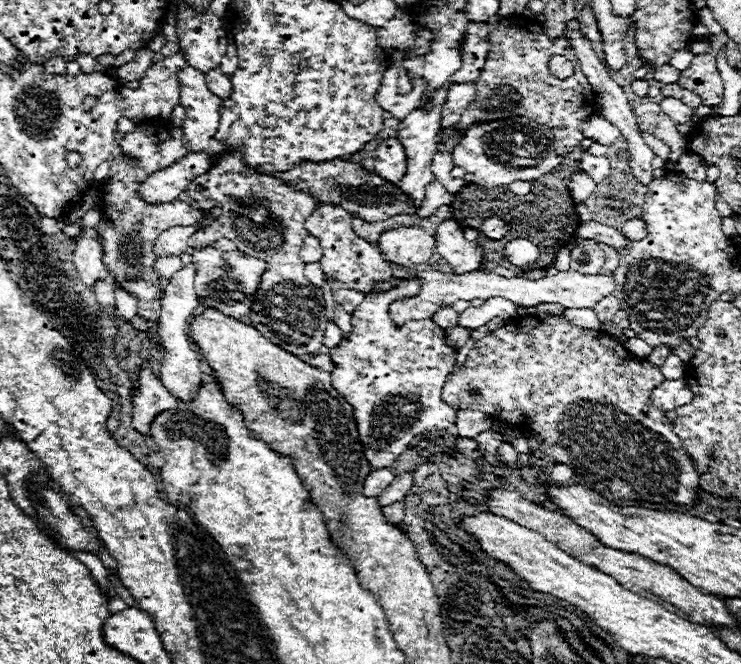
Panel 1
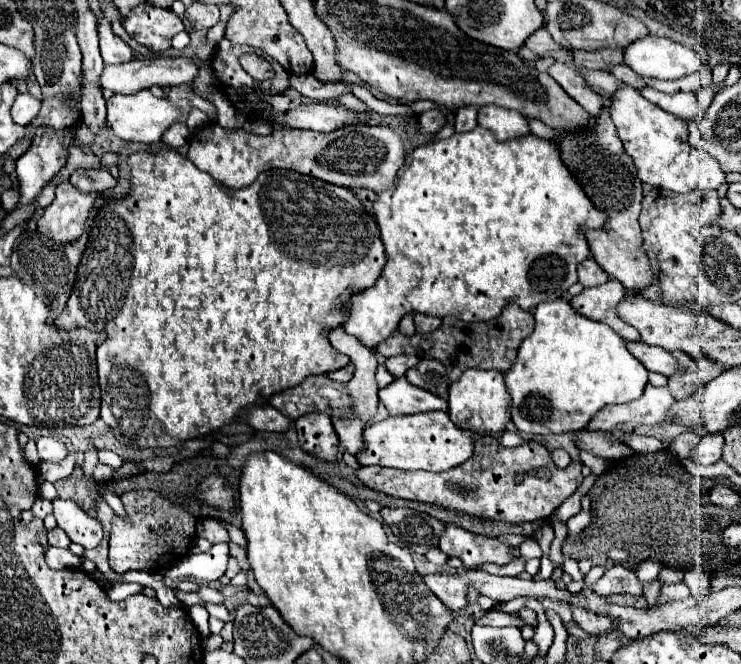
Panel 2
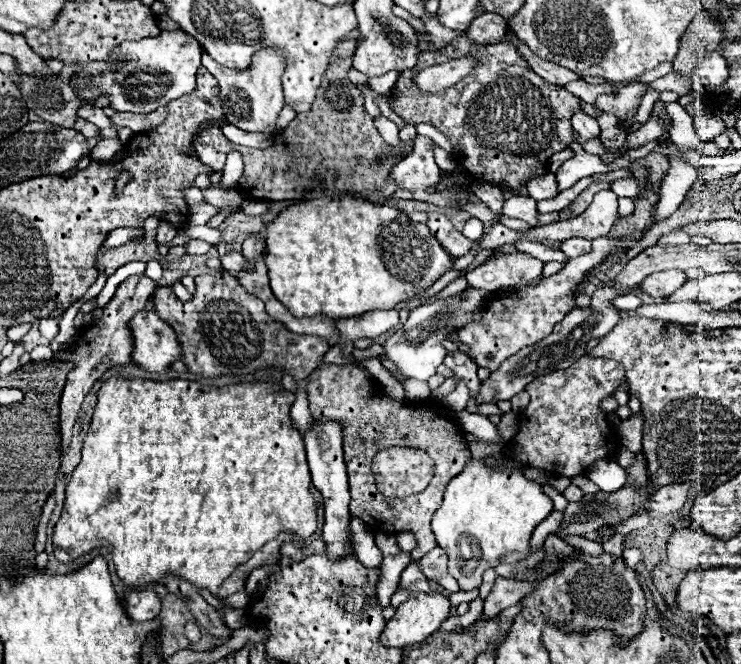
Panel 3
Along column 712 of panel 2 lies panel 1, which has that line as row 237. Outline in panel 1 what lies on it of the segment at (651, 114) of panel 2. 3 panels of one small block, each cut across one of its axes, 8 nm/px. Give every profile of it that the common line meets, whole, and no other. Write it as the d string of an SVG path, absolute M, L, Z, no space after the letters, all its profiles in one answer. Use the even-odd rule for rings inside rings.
M176 226L172 230L166 230L164 234L160 234L160 238L154 244L154 253L158 257L180 256L186 248L188 248L188 238L196 232L196 226Z

